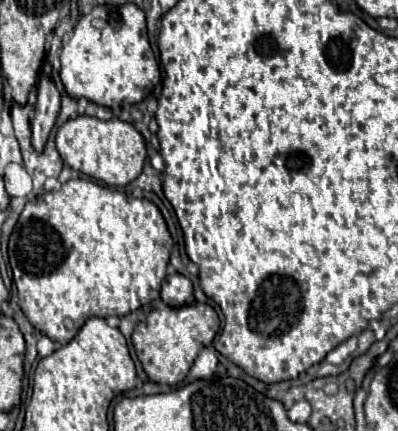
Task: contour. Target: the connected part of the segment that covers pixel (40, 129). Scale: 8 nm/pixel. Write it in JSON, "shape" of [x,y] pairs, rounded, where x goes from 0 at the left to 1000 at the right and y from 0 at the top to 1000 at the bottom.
{"shape":[[[101,172],[90,265],[75,283],[85,348],[95,348],[95,353],[111,348],[121,316],[126,316],[126,302],[136,297],[146,260],[151,260],[151,218],[146,218],[136,190],[116,172]]]}

